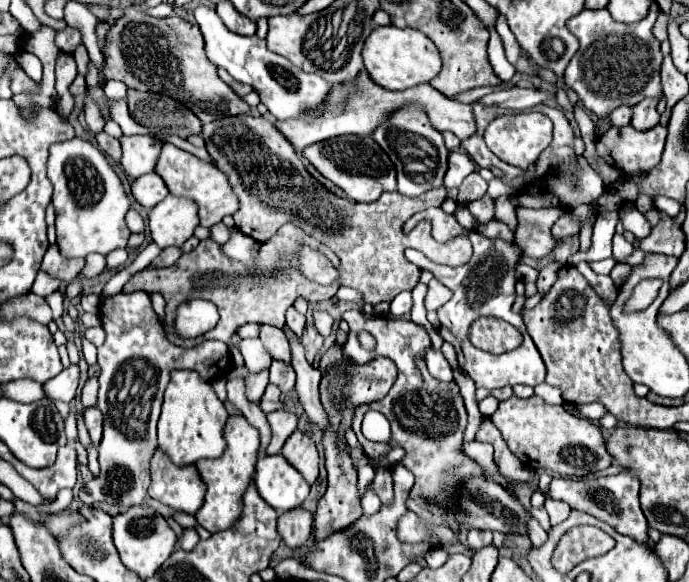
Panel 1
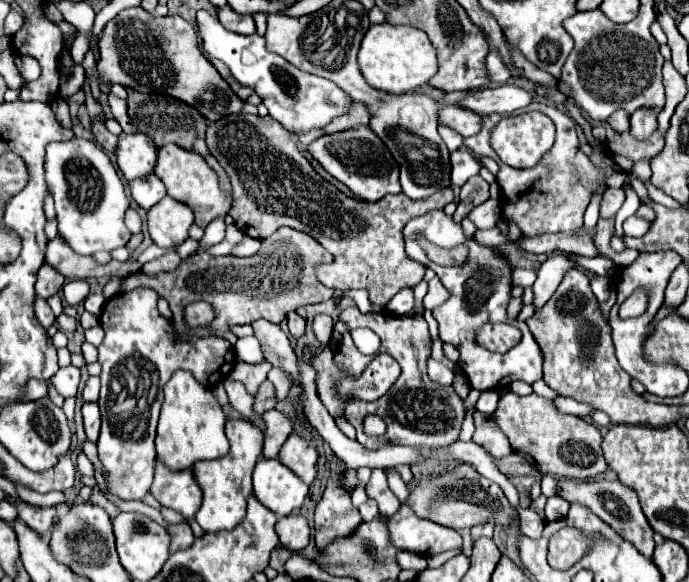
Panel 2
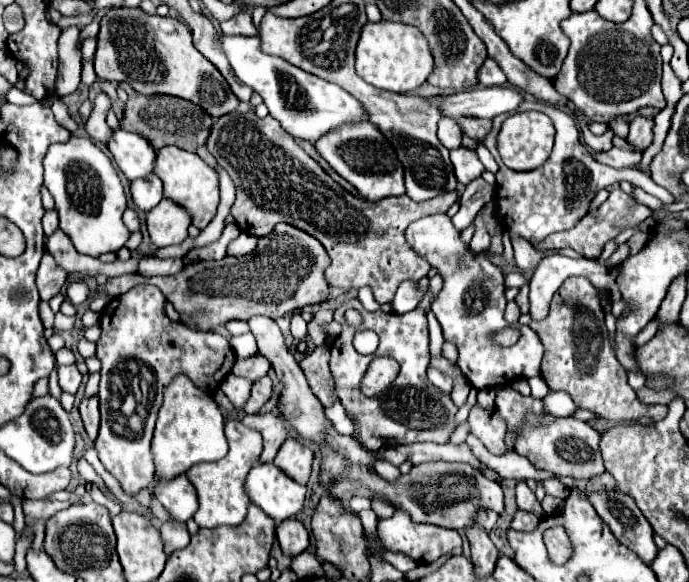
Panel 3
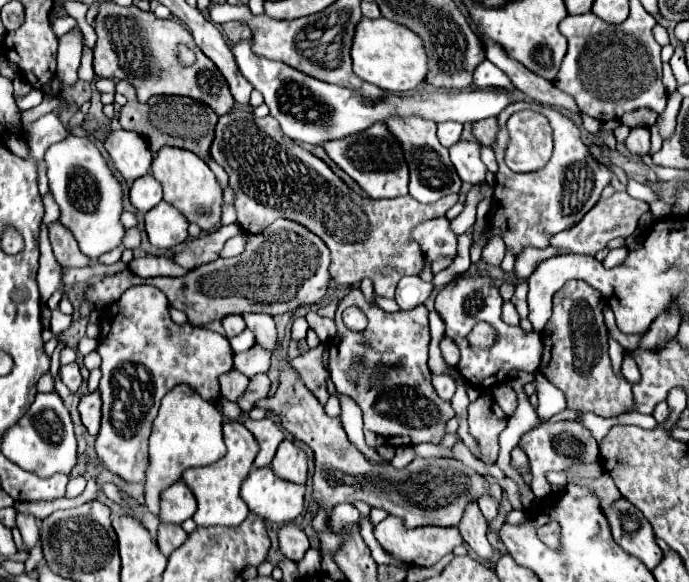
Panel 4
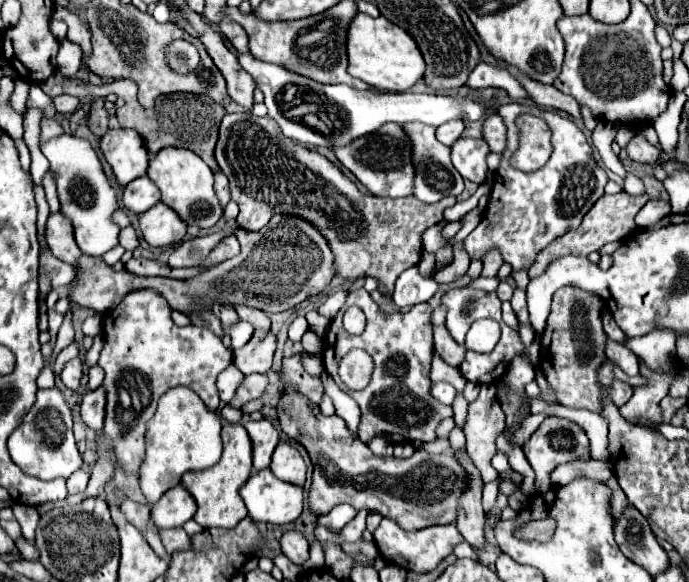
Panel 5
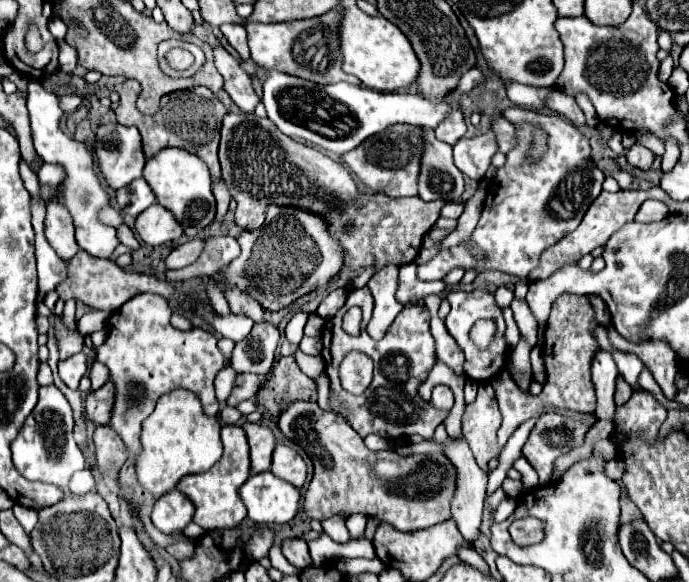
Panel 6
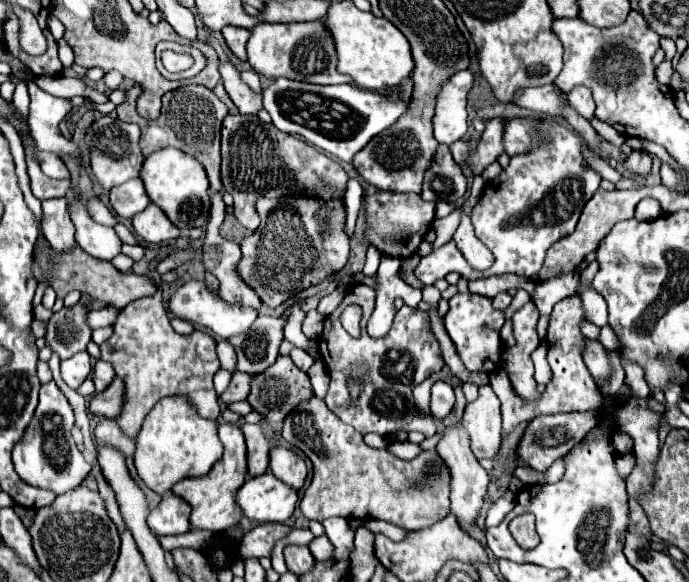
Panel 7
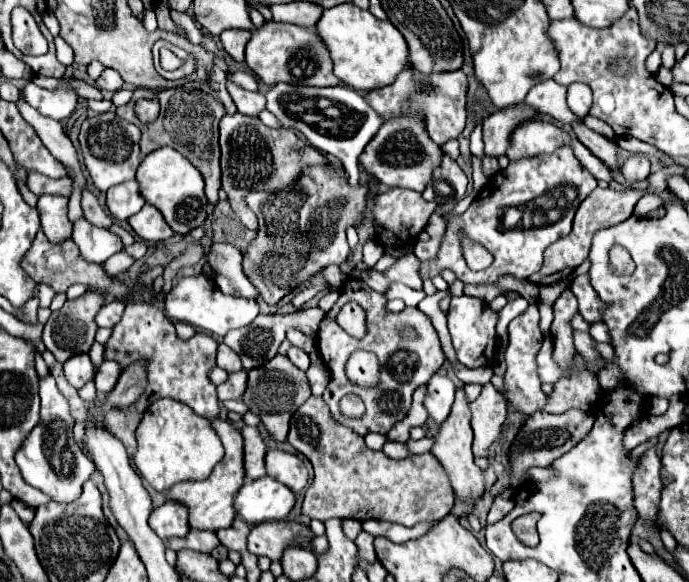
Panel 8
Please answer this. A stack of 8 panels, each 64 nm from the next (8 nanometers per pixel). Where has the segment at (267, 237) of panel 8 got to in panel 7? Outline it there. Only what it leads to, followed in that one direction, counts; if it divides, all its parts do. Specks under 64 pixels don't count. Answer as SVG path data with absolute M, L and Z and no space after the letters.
M286 196L286 198L280 198L280 200L262 198L262 200L258 200L256 206L258 206L258 214L260 214L260 218L262 218L262 224L260 224L260 228L258 228L252 236L246 236L246 238L240 242L242 258L240 258L240 262L238 262L238 276L260 296L262 304L266 304L266 306L270 306L270 308L276 308L276 306L284 304L284 302L286 302L292 294L296 294L298 290L306 290L306 288L310 288L310 286L316 286L316 284L320 284L324 278L328 278L328 276L332 276L334 272L340 272L340 270L342 270L342 266L346 264L348 254L350 254L350 238L348 238L346 232L344 232L344 218L346 218L346 214L344 214L344 206L342 206L338 200L332 200L332 202L324 204L322 200L316 200L316 198Z

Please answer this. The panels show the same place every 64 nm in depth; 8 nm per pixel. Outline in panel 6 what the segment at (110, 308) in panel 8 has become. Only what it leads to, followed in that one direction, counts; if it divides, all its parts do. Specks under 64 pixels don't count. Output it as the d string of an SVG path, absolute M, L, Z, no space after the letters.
M92 310L92 312L84 314L84 316L78 320L78 330L80 330L84 336L88 336L88 334L92 334L92 332L96 332L96 330L102 330L102 328L106 326L106 318L108 318L108 316L110 316L108 312Z

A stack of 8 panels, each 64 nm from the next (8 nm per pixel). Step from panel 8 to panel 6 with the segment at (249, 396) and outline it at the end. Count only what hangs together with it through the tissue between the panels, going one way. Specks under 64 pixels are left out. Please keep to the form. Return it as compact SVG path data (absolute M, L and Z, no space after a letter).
M282 356L274 366L272 376L264 378L264 386L260 388L256 400L270 412L280 414L286 404L300 398L316 402L316 382L298 368L294 356Z

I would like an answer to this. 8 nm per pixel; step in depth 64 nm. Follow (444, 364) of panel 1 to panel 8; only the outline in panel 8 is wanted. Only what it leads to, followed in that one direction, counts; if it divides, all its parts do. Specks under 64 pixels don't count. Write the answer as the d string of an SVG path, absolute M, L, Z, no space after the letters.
M434 374L428 382L428 396L424 400L426 408L428 408L428 414L434 422L442 424L448 414L450 414L450 408L454 404L454 392L456 392L456 386L452 384L450 378L446 376L440 376L440 374Z

